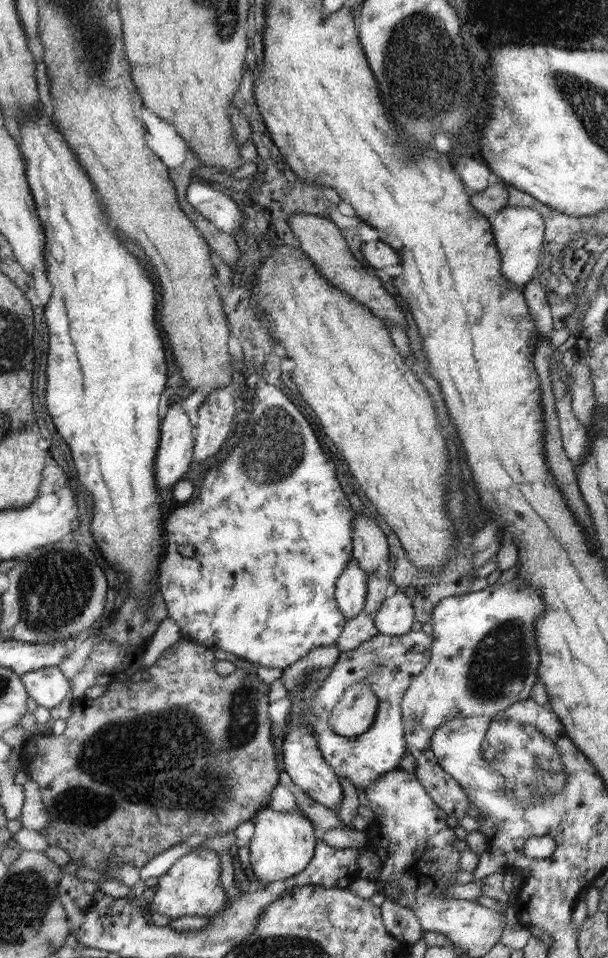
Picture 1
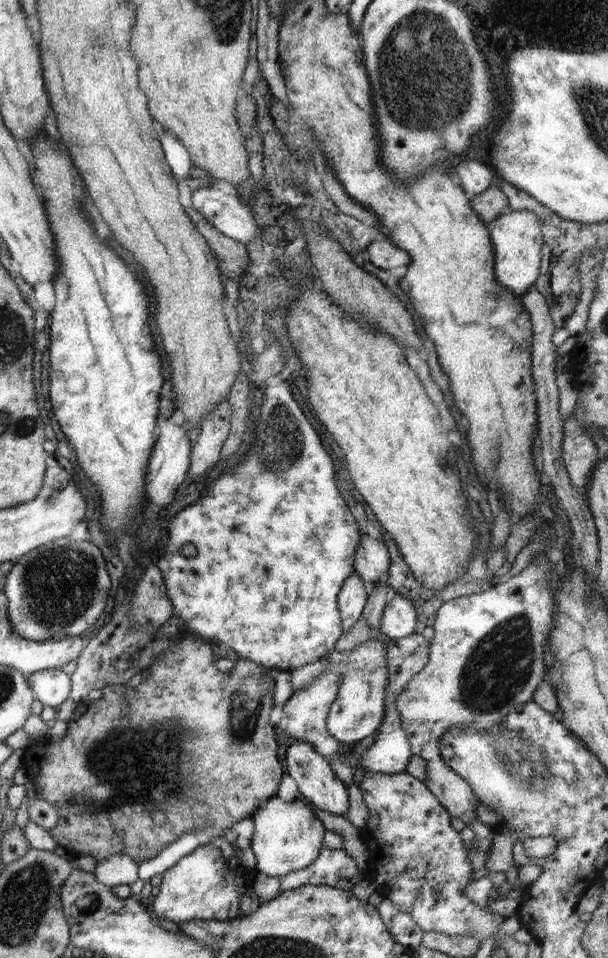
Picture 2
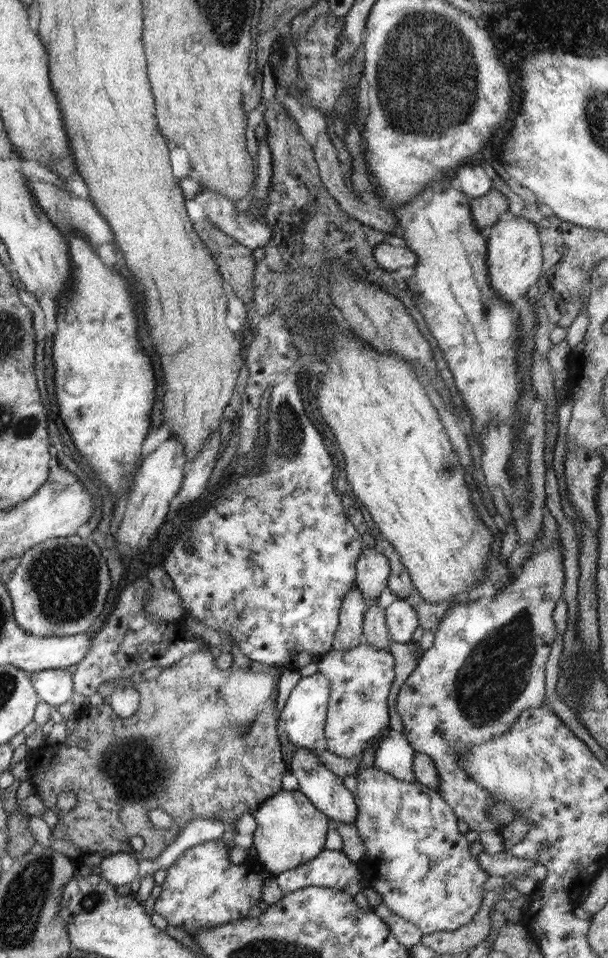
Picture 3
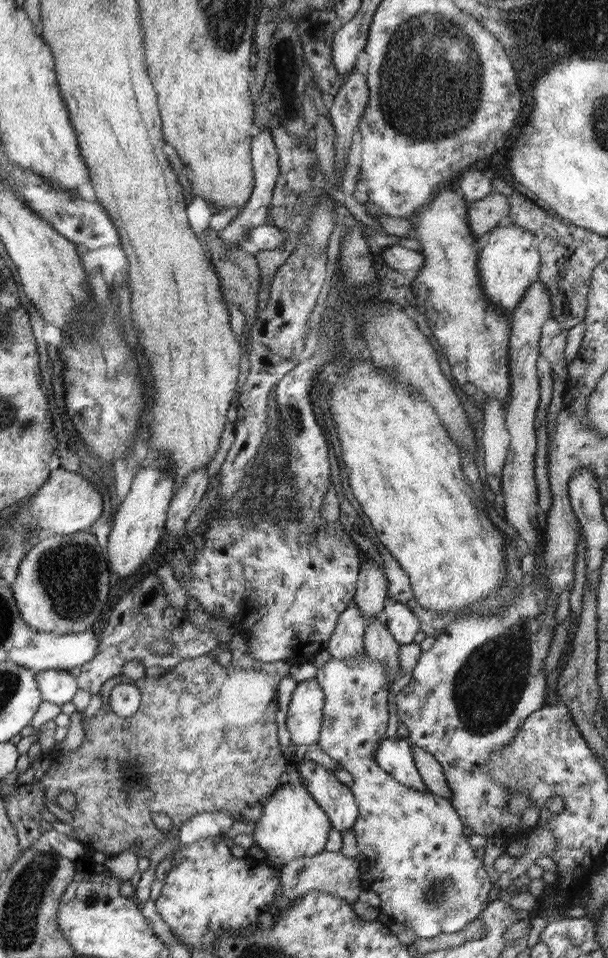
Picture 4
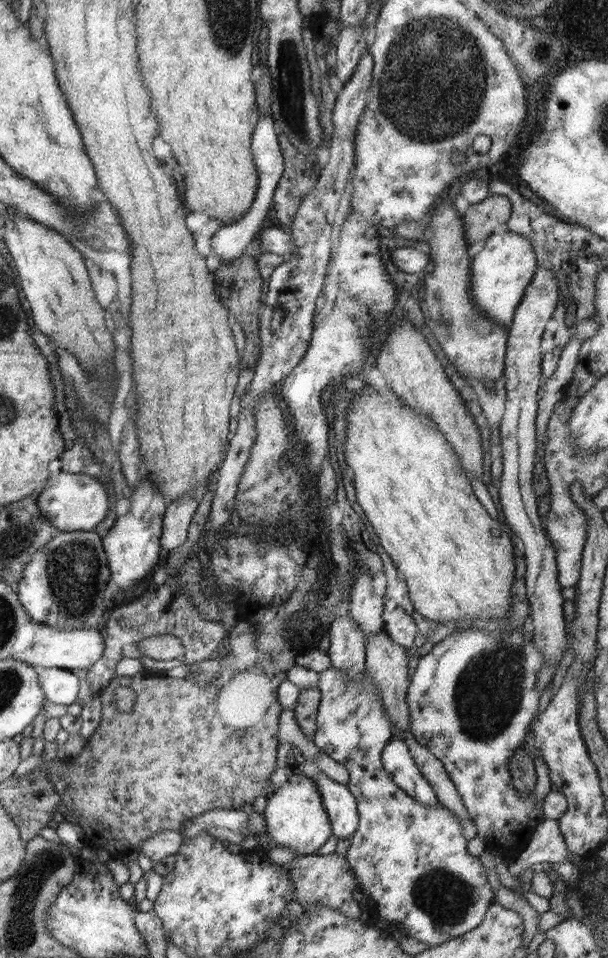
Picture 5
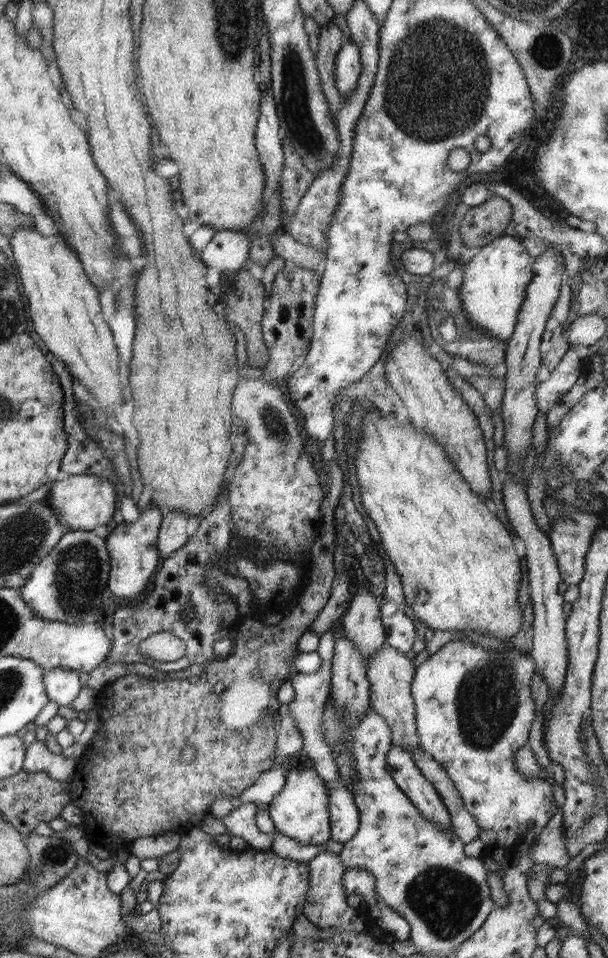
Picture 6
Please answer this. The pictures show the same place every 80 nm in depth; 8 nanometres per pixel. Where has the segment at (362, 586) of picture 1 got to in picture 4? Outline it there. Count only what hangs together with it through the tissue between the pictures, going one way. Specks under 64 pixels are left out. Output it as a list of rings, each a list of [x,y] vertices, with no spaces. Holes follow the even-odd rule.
[[[354,602],[338,618],[334,633],[328,638],[327,652],[336,660],[356,658],[365,651],[363,646],[369,620]]]

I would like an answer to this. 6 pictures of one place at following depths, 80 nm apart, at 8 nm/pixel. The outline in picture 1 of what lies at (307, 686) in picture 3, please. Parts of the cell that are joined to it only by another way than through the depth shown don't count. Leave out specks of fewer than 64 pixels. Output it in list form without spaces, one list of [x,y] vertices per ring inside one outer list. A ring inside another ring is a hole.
[[[408,632],[399,636],[376,636],[362,642],[356,650],[342,653],[336,665],[332,667],[330,677],[324,680],[318,689],[316,699],[303,704],[291,705],[288,721],[300,721],[308,725],[314,733],[318,743],[318,750],[324,761],[340,778],[347,778],[356,785],[359,794],[364,795],[370,784],[377,781],[386,772],[399,769],[400,758],[406,756],[405,732],[401,701],[404,692],[416,676],[426,668],[430,662],[432,637],[426,632]],[[365,680],[378,699],[376,716],[370,728],[361,735],[343,737],[332,732],[328,717],[344,692],[352,685]]]

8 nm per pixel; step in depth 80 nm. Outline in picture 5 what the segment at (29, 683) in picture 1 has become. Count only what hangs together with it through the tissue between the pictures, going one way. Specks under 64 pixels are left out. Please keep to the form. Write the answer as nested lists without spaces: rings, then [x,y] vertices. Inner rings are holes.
[[[38,668],[38,681],[46,701],[69,706],[76,702],[79,693],[79,679],[76,672],[68,669]]]

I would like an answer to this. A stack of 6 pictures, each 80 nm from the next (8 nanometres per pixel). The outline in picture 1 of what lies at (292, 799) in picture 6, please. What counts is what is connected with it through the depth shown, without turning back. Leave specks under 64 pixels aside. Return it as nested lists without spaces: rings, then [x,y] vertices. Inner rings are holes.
[[[271,806],[264,807],[255,816],[253,823],[255,831],[247,848],[250,866],[257,880],[265,883],[284,881],[292,875],[300,874],[308,866],[319,835],[313,822],[307,820],[301,810],[281,812]]]

